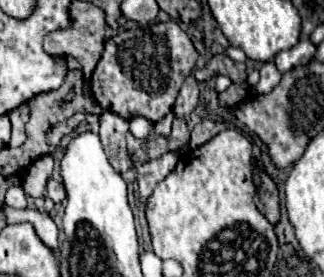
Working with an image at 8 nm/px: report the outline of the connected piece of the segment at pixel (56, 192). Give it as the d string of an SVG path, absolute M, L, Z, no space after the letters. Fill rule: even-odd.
M48 180L48 184L46 184L46 190L48 190L48 198L50 200L54 200L54 202L62 202L64 198L66 198L66 190L64 190L64 184L62 182L58 182L58 180Z

